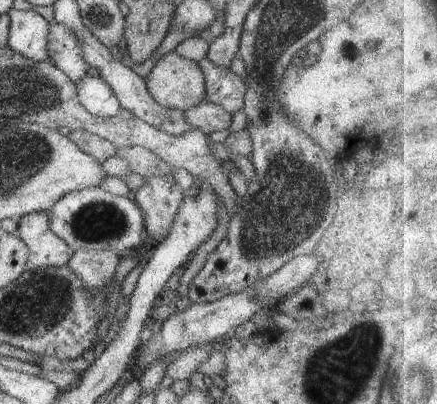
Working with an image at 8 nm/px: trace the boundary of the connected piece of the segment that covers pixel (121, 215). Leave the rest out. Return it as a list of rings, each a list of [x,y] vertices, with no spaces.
[[[90,187],[64,195],[47,213],[51,231],[73,251],[103,251],[109,248],[123,255],[144,248],[147,232],[143,226],[142,211],[132,196],[112,195],[100,187]]]

